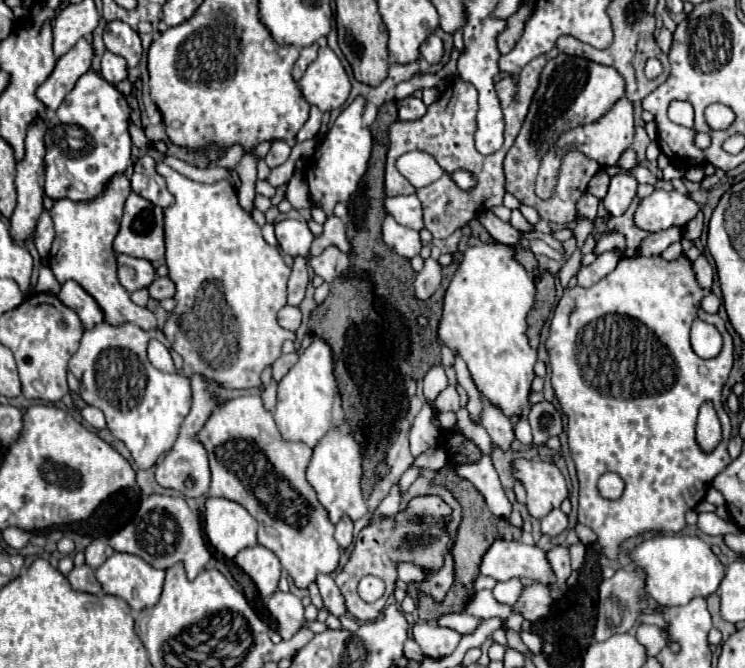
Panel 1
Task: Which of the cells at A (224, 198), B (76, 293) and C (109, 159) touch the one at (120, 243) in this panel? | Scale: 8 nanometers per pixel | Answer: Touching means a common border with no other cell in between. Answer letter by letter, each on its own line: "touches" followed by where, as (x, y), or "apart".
A: touches (163, 235)
B: apart
C: apart

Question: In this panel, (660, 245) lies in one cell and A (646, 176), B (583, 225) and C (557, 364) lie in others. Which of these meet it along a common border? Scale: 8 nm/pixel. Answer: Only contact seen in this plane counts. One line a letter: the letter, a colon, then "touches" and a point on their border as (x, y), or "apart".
A: apart
B: apart
C: touches (651, 256)

